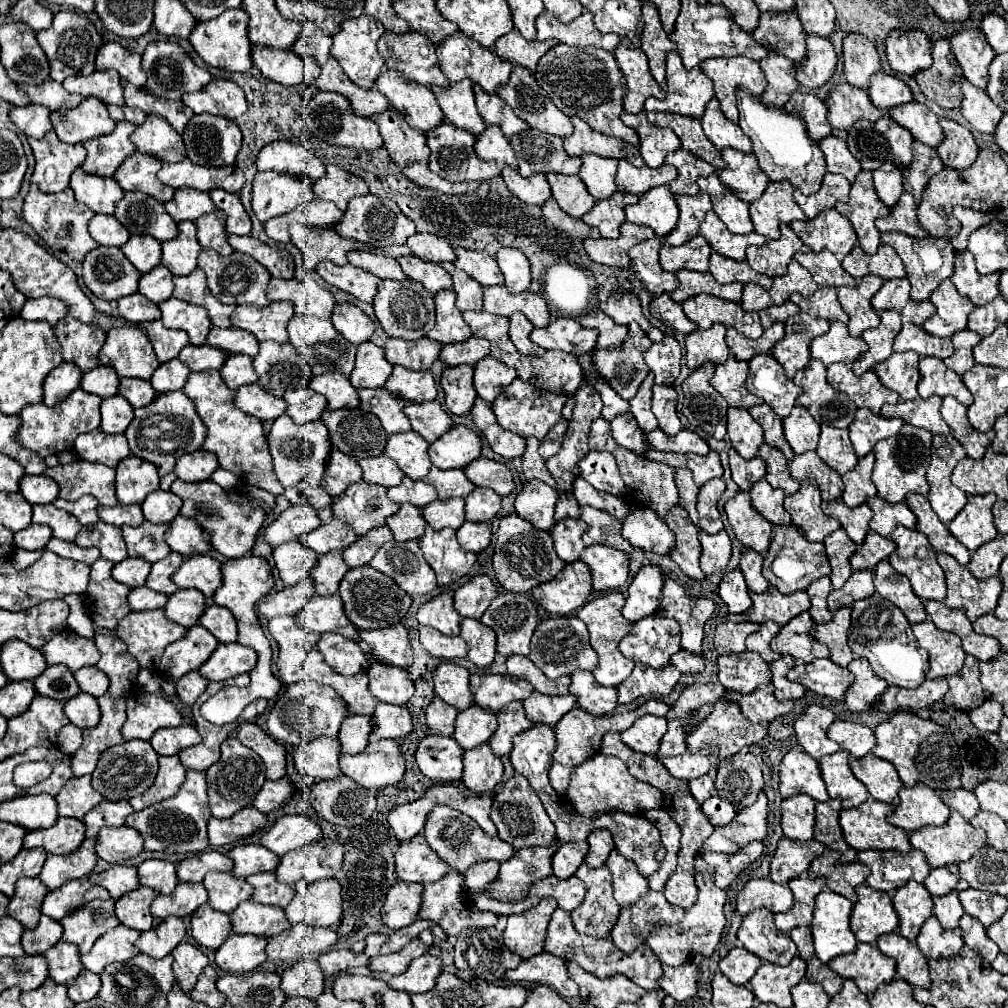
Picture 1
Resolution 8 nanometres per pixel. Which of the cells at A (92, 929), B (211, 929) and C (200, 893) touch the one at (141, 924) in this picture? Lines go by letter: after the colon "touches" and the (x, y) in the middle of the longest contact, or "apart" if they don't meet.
A: touches (116, 914)
B: apart
C: touches (150, 906)

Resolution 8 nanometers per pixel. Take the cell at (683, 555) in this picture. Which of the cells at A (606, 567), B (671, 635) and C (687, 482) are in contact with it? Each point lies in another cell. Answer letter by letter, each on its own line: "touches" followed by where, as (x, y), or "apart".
A: apart
B: apart
C: touches (687, 514)

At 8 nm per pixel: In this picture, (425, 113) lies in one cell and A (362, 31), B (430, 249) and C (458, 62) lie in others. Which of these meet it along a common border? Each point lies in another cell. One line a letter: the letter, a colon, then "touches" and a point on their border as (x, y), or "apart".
A: touches (377, 77)
B: apart
C: apart

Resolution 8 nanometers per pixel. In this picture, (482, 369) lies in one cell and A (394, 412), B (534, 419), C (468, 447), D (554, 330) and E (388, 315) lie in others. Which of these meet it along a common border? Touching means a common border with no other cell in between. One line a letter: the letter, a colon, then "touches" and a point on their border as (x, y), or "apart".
A: apart
B: touches (503, 389)
C: apart
D: apart
E: apart

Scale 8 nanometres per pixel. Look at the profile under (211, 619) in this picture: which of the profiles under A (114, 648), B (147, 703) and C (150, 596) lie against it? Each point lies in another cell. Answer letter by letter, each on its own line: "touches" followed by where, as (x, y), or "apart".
A: apart
B: apart
C: apart

